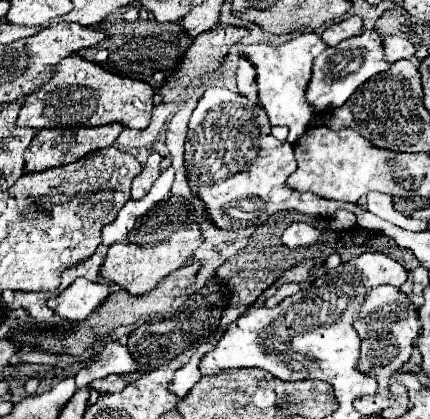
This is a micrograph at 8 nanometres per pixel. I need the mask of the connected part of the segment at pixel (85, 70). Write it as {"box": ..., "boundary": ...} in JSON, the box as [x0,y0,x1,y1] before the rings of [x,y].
{"box":[17,54,155,130],"boundary":[[[77,54],[61,60],[53,76],[29,94],[19,110],[17,126],[23,128],[73,128],[73,126],[105,126],[119,122],[125,128],[143,130],[149,126],[155,88],[143,80],[133,80],[107,72],[99,64],[87,62]]]}

